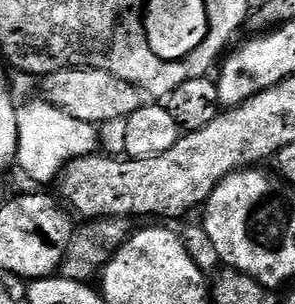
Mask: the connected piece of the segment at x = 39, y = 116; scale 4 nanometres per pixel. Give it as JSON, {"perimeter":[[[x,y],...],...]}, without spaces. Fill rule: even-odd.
{"perimeter":[[[37,98],[33,104],[21,103],[18,108],[18,154],[16,164],[36,184],[48,184],[57,179],[64,169],[81,158],[97,151],[97,129],[91,124],[80,124],[64,112]]]}

